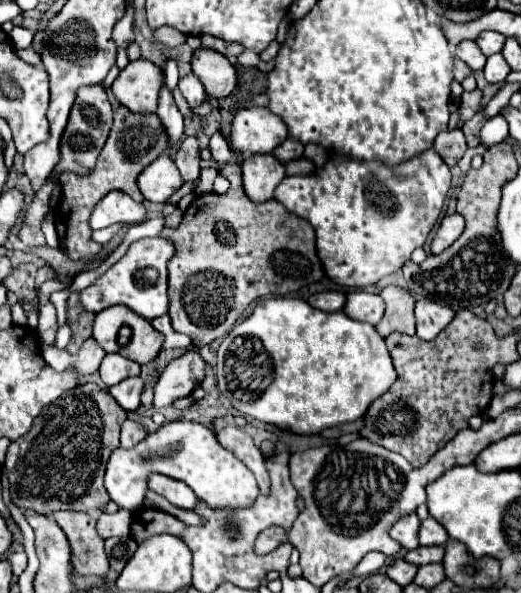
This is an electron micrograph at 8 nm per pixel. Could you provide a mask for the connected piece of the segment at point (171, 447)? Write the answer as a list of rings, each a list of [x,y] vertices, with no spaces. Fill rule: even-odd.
[[[193,421],[165,423],[133,449],[115,449],[105,471],[105,489],[111,501],[121,509],[137,509],[145,499],[147,475],[153,471],[185,481],[209,507],[247,507],[259,495],[253,473],[233,453],[223,449],[207,427]]]

